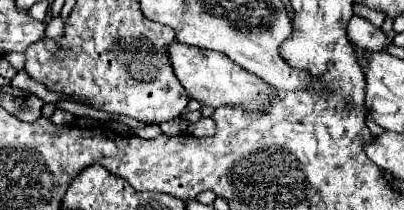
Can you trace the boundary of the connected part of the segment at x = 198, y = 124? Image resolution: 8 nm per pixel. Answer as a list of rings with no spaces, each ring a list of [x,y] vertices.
[[[201,117],[199,121],[195,121],[187,127],[187,133],[197,135],[197,137],[209,137],[209,135],[215,133],[215,123],[209,117]]]

